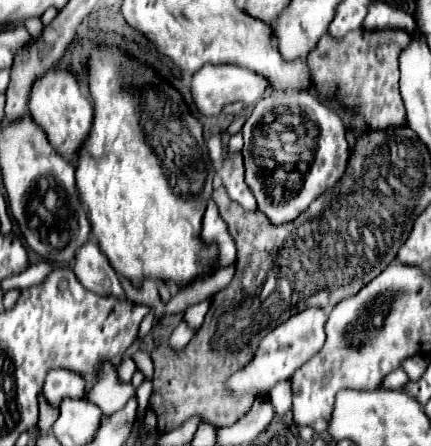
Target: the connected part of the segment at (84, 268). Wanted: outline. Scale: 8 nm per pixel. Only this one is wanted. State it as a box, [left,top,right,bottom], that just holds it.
[73,242,125,300]

